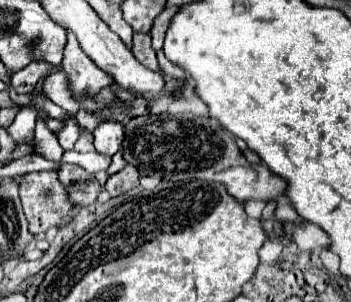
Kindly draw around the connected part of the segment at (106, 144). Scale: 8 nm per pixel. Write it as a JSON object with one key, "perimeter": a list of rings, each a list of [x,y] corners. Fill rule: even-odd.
{"perimeter":[[[102,122],[100,126],[94,128],[94,148],[100,154],[108,154],[114,156],[120,146],[122,146],[122,138],[124,138],[124,124],[122,122]]]}

